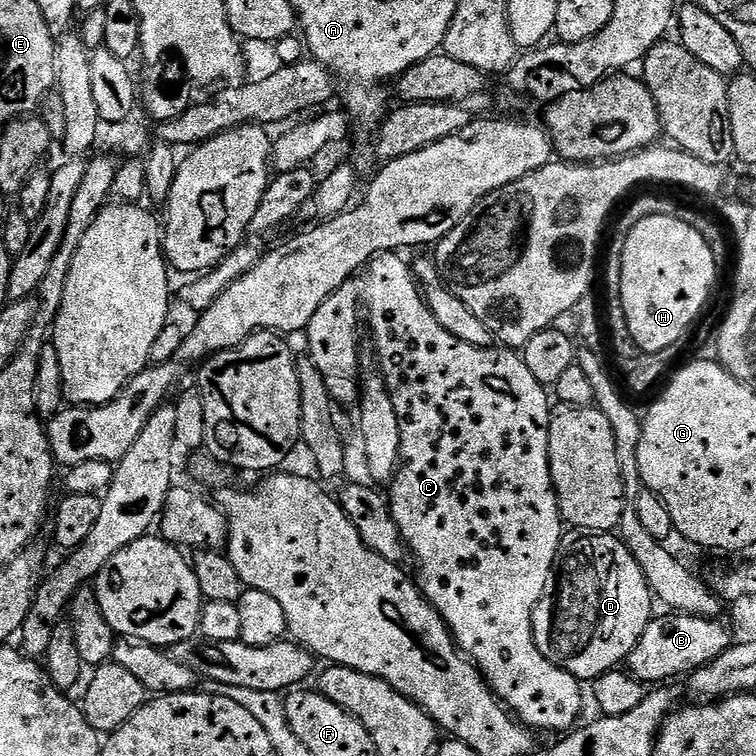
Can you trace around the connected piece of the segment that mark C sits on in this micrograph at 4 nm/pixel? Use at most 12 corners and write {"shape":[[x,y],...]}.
{"shape":[[399,251],[310,318],[337,405],[360,303],[425,598],[521,724],[581,681],[532,612],[566,532],[523,355],[454,338]]}

